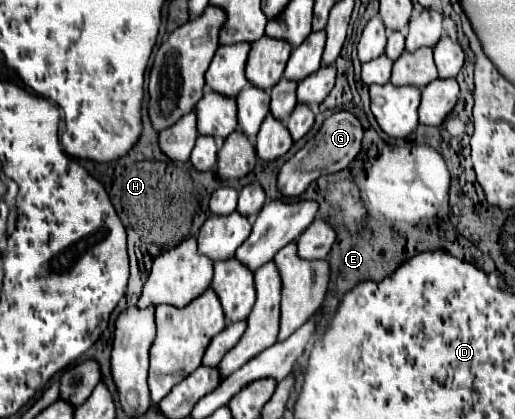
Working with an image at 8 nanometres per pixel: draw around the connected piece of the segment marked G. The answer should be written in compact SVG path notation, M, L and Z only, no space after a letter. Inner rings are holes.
M342 109L332 113L322 123L322 127L314 135L314 139L310 139L296 155L292 155L282 165L280 175L278 175L278 189L282 191L282 195L284 197L298 197L318 177L332 175L332 173L346 169L350 165L350 161L354 161L354 157L362 151L362 137L364 137L364 129L362 129L362 123L358 121L358 117L354 113L342 111Z

